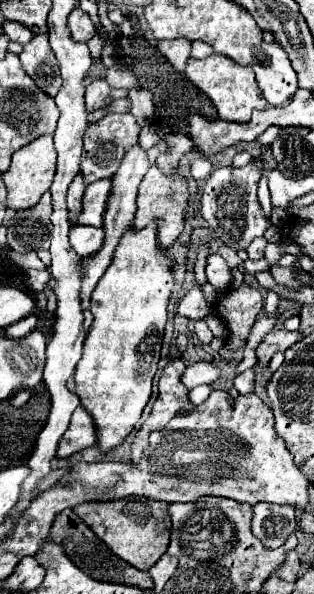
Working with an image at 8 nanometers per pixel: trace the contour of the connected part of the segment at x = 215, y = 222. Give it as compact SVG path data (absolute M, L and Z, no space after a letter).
M246 164L242 168L224 166L214 170L202 192L202 218L208 222L208 226L214 230L214 234L224 240L228 248L248 248L250 242L256 236L264 236L270 222L266 222L262 208L256 198L256 184L260 180L260 170L252 164Z

